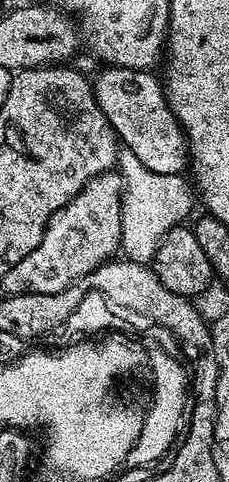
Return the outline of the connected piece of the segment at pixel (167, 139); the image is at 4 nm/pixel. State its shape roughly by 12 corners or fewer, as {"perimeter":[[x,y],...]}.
{"perimeter":[[109,66],[93,93],[118,141],[158,174],[189,142],[152,71]]}

